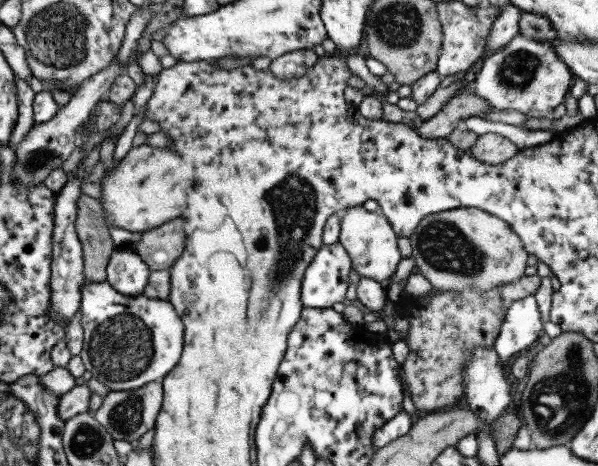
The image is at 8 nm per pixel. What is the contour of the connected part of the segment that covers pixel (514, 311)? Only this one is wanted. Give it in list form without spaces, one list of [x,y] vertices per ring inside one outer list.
[[[535,296],[512,301],[493,347],[500,366],[510,365],[518,351],[526,350],[534,341],[538,341],[541,333],[543,322]]]

